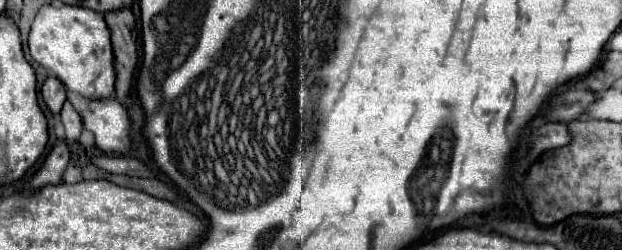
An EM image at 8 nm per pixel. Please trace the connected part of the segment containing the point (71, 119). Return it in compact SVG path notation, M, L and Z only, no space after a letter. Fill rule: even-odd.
M65 102L63 110L61 110L61 120L65 126L67 140L79 140L79 136L83 132L83 118L79 116L79 112L73 108L71 102Z

